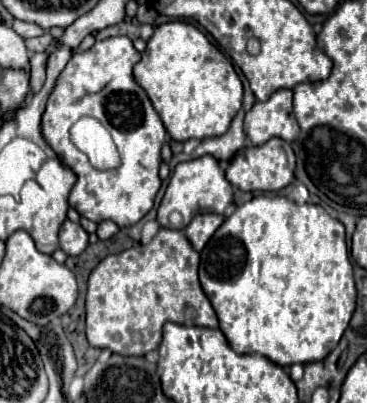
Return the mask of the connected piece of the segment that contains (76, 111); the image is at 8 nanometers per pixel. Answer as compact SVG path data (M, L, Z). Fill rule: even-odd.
M109 37L97 41L87 51L75 53L59 73L41 119L41 133L47 145L57 153L59 161L77 175L77 183L69 193L69 205L81 217L95 223L109 219L119 227L135 225L151 211L153 197L161 187L159 165L167 131L147 93L133 79L133 65L139 59L141 53L137 53L133 41L127 37ZM83 115L95 115L111 131L121 153L121 167L113 171L95 171L87 155L69 141L71 123Z

